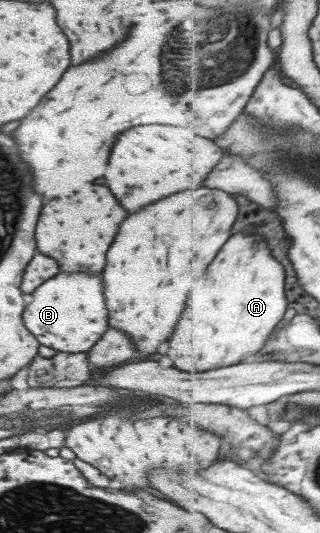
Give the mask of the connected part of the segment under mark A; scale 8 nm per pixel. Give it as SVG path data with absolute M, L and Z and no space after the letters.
M240 231L228 239L228 245L224 245L220 257L216 257L216 261L212 261L212 265L208 267L206 289L198 291L198 295L196 291L190 291L190 295L186 295L186 305L190 307L182 309L177 325L166 341L166 357L170 357L176 369L200 373L230 367L239 364L242 359L249 361L265 347L270 334L282 323L282 317L288 311L286 269L272 255L267 239L248 231Z

